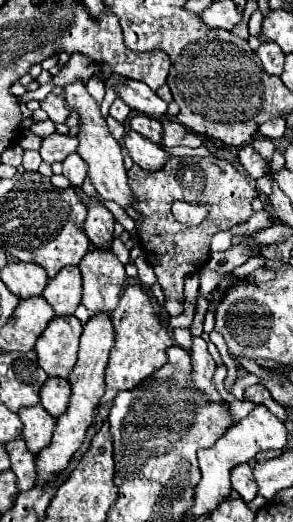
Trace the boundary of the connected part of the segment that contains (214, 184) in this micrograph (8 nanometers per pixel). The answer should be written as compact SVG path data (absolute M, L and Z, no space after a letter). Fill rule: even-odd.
M171 156L169 162L165 162L165 168L157 172L143 172L139 166L133 166L127 174L129 188L133 190L133 208L141 216L137 220L137 232L143 252L163 288L165 308L171 316L177 316L183 310L185 278L193 272L199 272L201 266L209 260L211 236L249 220L253 214L251 202L257 196L257 190L231 162L217 156ZM173 200L185 200L193 204L205 202L211 206L211 210L201 226L189 228L173 218Z

